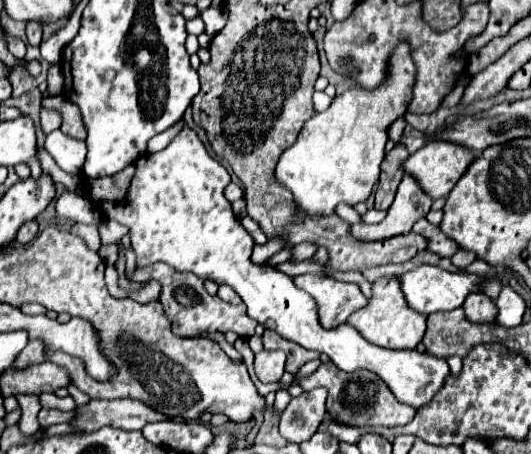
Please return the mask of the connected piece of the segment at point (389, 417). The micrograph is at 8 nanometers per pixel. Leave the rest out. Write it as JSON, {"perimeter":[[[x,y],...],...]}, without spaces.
{"perimeter":[[[323,363],[313,375],[303,377],[301,385],[305,391],[315,389],[315,387],[325,387],[329,391],[327,411],[329,411],[331,419],[345,423],[345,425],[397,427],[397,425],[409,423],[409,419],[413,419],[413,415],[417,413],[413,407],[399,403],[395,399],[395,395],[389,391],[389,387],[375,373],[369,373],[365,369],[357,369],[353,373],[347,373],[347,371],[333,367],[333,363]]]}

